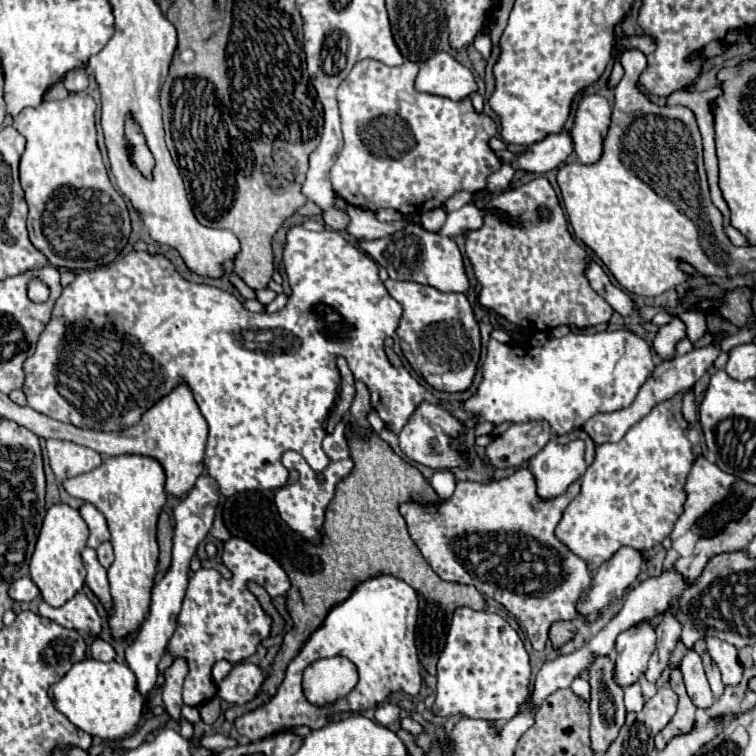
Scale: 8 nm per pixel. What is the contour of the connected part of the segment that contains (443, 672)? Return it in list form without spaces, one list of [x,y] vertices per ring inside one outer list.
[[[459,606],[453,612],[453,620],[447,634],[447,644],[439,654],[437,662],[437,696],[431,706],[431,712],[441,718],[449,716],[467,716],[475,720],[487,720],[495,724],[497,730],[503,728],[511,718],[519,714],[519,706],[529,698],[529,682],[531,682],[531,664],[529,654],[525,650],[523,640],[517,630],[499,614],[487,610],[471,610],[467,606]]]

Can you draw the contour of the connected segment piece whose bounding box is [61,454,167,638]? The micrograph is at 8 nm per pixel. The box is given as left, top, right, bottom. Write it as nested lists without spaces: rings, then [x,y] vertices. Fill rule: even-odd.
[[[123,454],[123,456],[105,458],[103,464],[97,466],[95,470],[87,472],[87,474],[73,476],[73,478],[67,478],[61,484],[63,484],[63,488],[67,490],[69,496],[93,504],[107,518],[107,524],[109,524],[109,530],[111,530],[111,544],[113,544],[113,550],[115,550],[115,562],[109,568],[109,584],[111,584],[111,596],[113,596],[113,608],[109,610],[109,626],[111,626],[113,636],[123,638],[129,632],[133,632],[137,626],[141,626],[141,622],[145,620],[145,616],[149,612],[151,588],[153,588],[153,578],[155,578],[155,572],[157,572],[155,566],[157,566],[157,556],[159,556],[155,530],[157,530],[159,512],[161,512],[161,508],[167,500],[165,470],[163,470],[161,462],[157,462],[151,456]]]

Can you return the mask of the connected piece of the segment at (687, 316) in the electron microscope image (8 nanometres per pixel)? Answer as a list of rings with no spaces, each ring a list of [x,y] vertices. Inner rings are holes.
[[[699,308],[699,310],[685,310],[679,314],[679,318],[687,324],[687,336],[691,342],[699,340],[705,330],[707,330],[707,324],[705,324],[705,312]]]

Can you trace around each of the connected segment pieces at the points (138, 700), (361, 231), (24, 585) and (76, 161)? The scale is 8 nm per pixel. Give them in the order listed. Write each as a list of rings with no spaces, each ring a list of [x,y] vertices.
[[[93,658],[77,662],[51,686],[51,696],[57,710],[63,712],[77,728],[105,740],[133,734],[141,720],[143,696],[135,690],[135,674],[125,662],[99,662]]]
[[[349,206],[347,208],[349,214],[349,224],[347,224],[347,232],[355,238],[365,238],[365,240],[375,240],[375,238],[383,238],[389,234],[395,234],[397,230],[403,230],[407,226],[405,220],[397,220],[397,222],[389,222],[383,224],[375,218],[375,214],[371,210],[361,210],[357,206]]]
[[[29,576],[25,578],[19,578],[11,588],[9,588],[9,596],[15,600],[15,602],[31,602],[39,596],[39,588],[33,584],[33,580]]]
[[[69,94],[63,100],[41,102],[37,108],[21,110],[13,118],[13,128],[17,128],[27,140],[27,148],[21,156],[19,178],[29,204],[27,228],[35,248],[41,250],[55,268],[91,270],[113,262],[129,240],[131,224],[125,200],[109,182],[101,152],[97,148],[93,98],[89,94]]]

